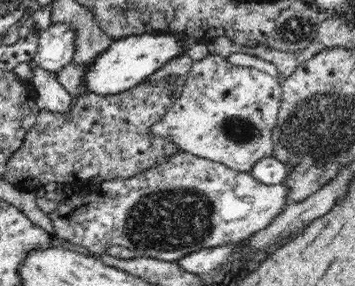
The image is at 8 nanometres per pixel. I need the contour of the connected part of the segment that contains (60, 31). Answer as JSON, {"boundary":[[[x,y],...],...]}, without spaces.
{"boundary":[[[53,23],[38,38],[36,65],[50,72],[58,72],[74,60],[74,29],[66,23]]]}

